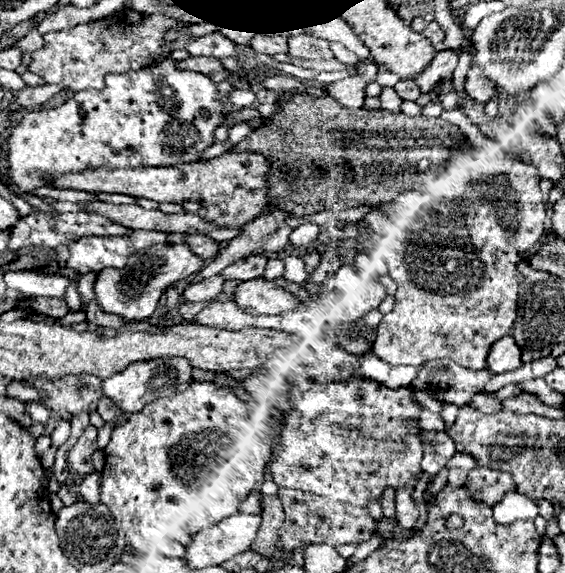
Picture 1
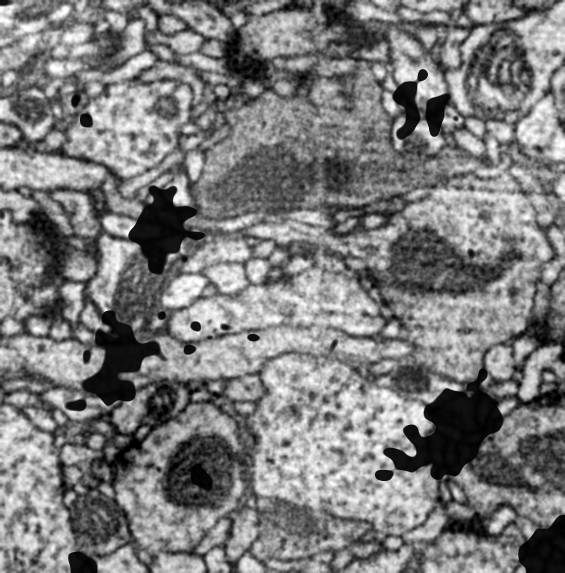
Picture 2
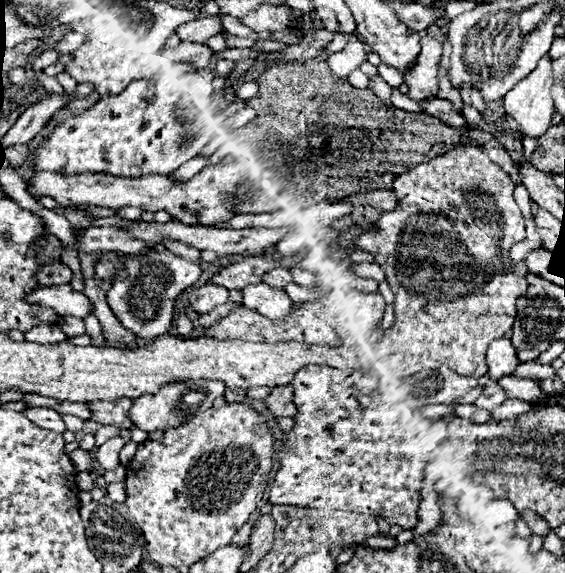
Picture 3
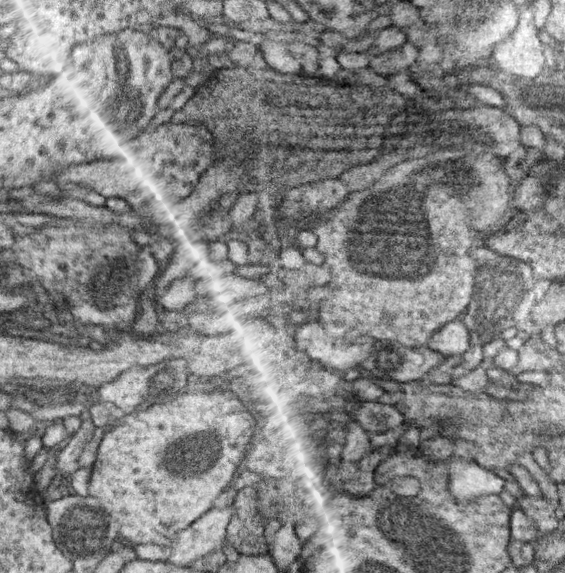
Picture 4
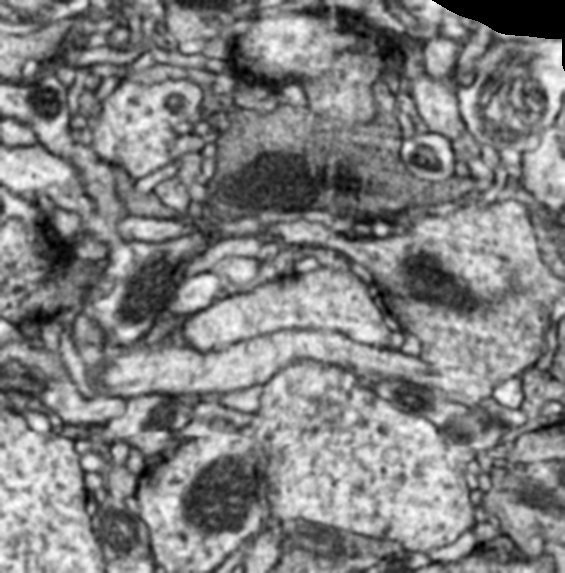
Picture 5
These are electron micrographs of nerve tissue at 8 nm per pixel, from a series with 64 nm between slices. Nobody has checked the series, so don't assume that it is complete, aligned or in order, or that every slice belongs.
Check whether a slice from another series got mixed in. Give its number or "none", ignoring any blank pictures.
none

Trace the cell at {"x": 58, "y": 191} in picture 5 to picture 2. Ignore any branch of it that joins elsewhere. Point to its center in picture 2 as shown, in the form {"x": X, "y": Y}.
{"x": 83, "y": 214}

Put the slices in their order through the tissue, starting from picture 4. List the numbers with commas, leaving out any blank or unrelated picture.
4, 1, 3, 2, 5

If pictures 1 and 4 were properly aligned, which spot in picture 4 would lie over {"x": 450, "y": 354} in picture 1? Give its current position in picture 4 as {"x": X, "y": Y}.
{"x": 396, "y": 336}

